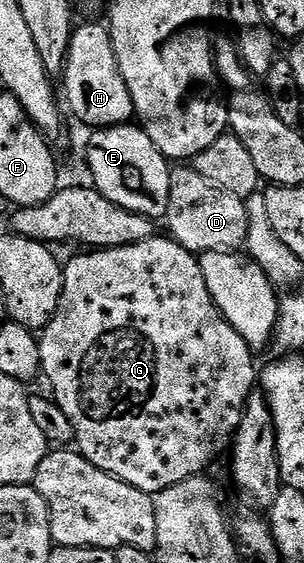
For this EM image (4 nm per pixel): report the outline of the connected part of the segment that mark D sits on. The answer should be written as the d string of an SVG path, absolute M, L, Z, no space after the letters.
M177 166L170 177L167 234L175 239L178 245L193 253L239 252L247 241L247 211L244 202L245 200L234 193L214 185L214 181L206 181L206 177L192 170L191 166Z

